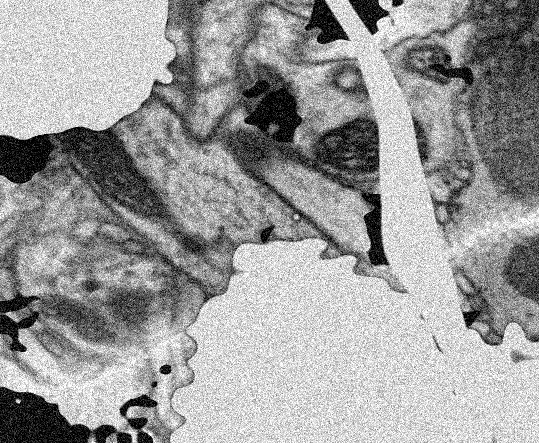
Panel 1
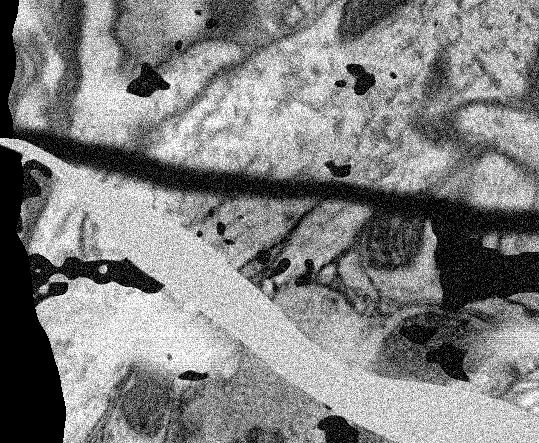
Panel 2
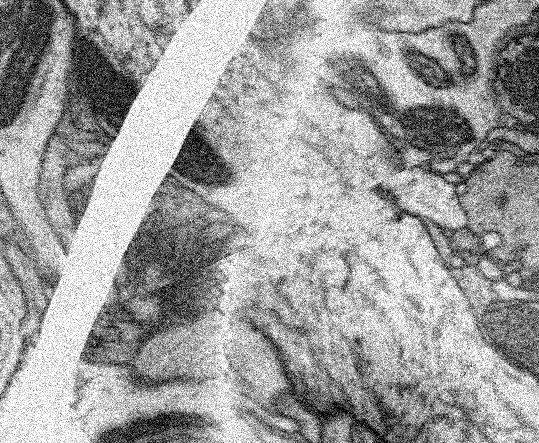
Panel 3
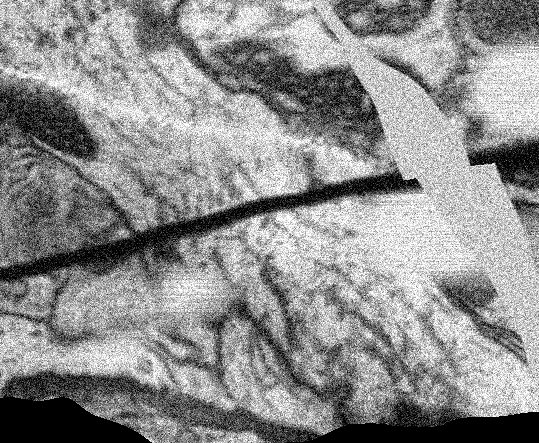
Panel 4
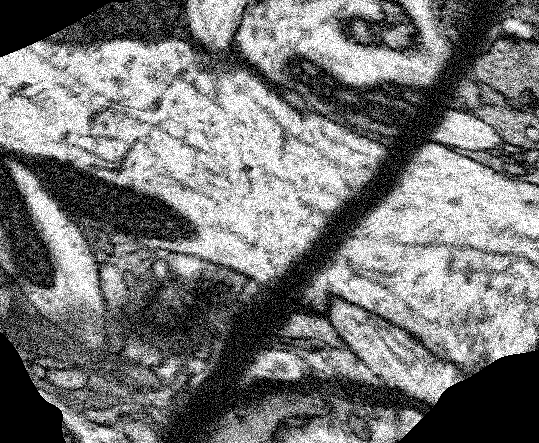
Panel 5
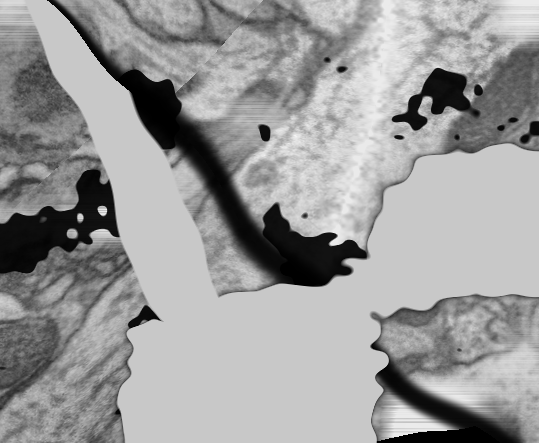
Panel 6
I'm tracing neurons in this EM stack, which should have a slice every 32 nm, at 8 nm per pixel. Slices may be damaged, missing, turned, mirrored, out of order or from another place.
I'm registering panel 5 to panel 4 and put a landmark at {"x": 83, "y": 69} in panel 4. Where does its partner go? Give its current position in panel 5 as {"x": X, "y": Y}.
{"x": 123, "y": 144}

